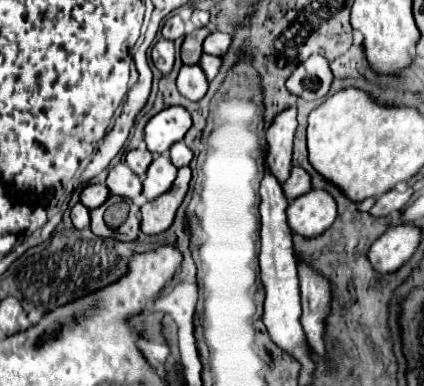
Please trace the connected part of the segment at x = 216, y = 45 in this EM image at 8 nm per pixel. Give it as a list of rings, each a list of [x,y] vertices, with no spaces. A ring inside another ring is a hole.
[[[215,31],[203,41],[203,51],[209,55],[223,55],[229,45],[231,45],[231,35]]]

